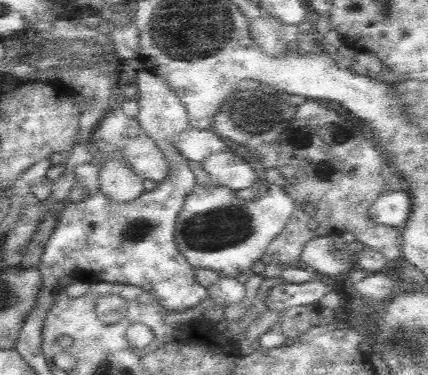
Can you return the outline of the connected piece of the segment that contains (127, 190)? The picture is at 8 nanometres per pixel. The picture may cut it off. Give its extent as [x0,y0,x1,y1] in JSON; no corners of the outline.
[96,157,144,203]

